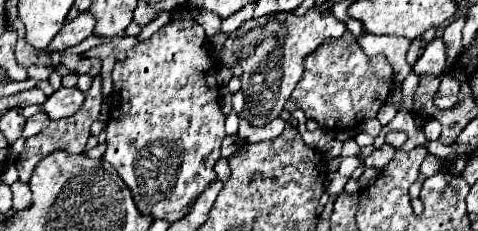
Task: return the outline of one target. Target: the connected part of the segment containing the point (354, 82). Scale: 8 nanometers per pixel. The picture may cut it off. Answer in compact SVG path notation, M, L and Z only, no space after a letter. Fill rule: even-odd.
M346 31L340 39L328 39L306 59L306 71L294 87L286 109L302 109L308 119L316 119L326 131L356 129L366 119L376 117L378 109L388 101L394 83L392 65L384 55L368 57L354 35Z

